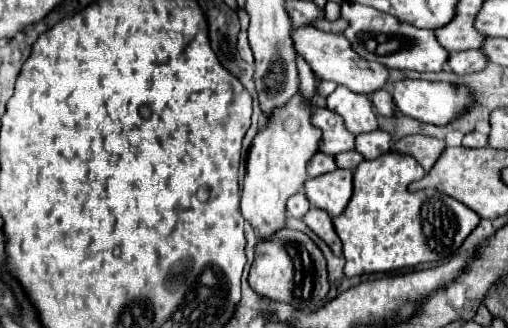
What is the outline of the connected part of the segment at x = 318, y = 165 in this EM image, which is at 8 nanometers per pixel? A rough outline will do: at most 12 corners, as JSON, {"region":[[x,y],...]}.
{"region":[[321,153],[309,159],[309,177],[335,171],[335,157]]}

